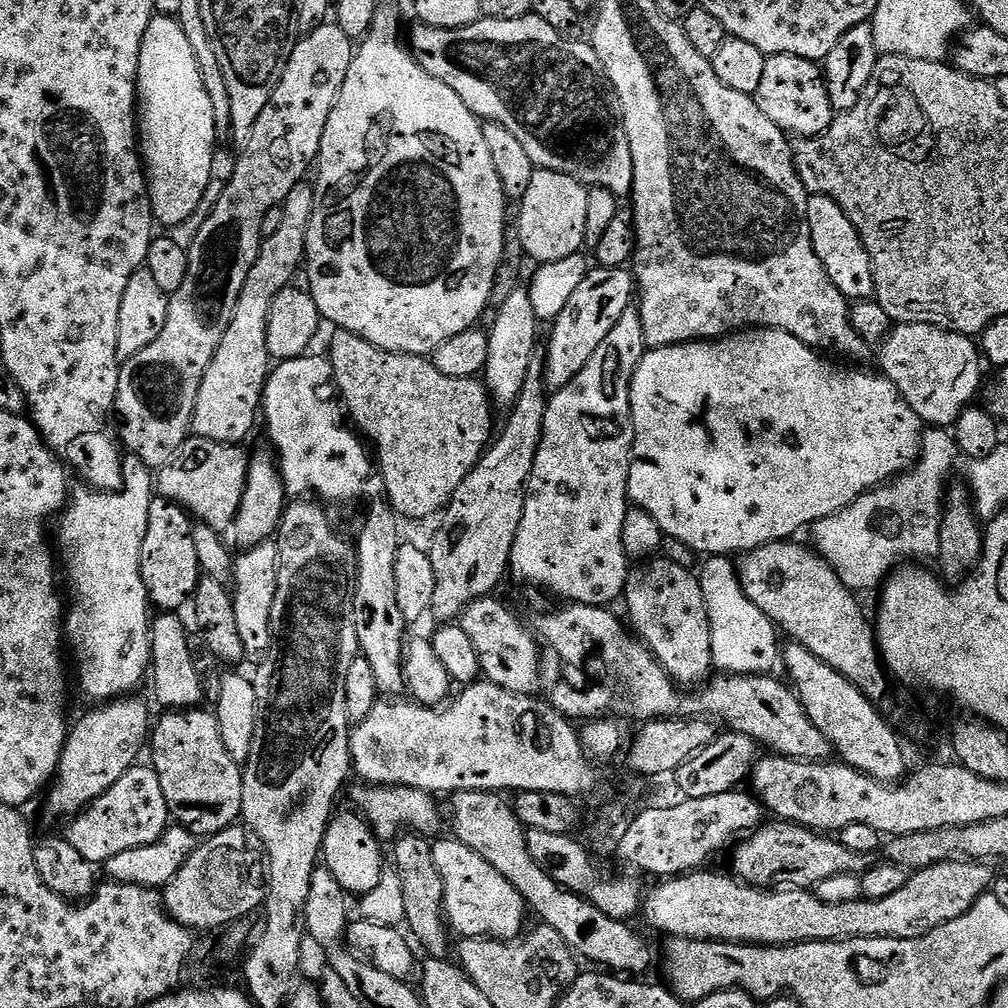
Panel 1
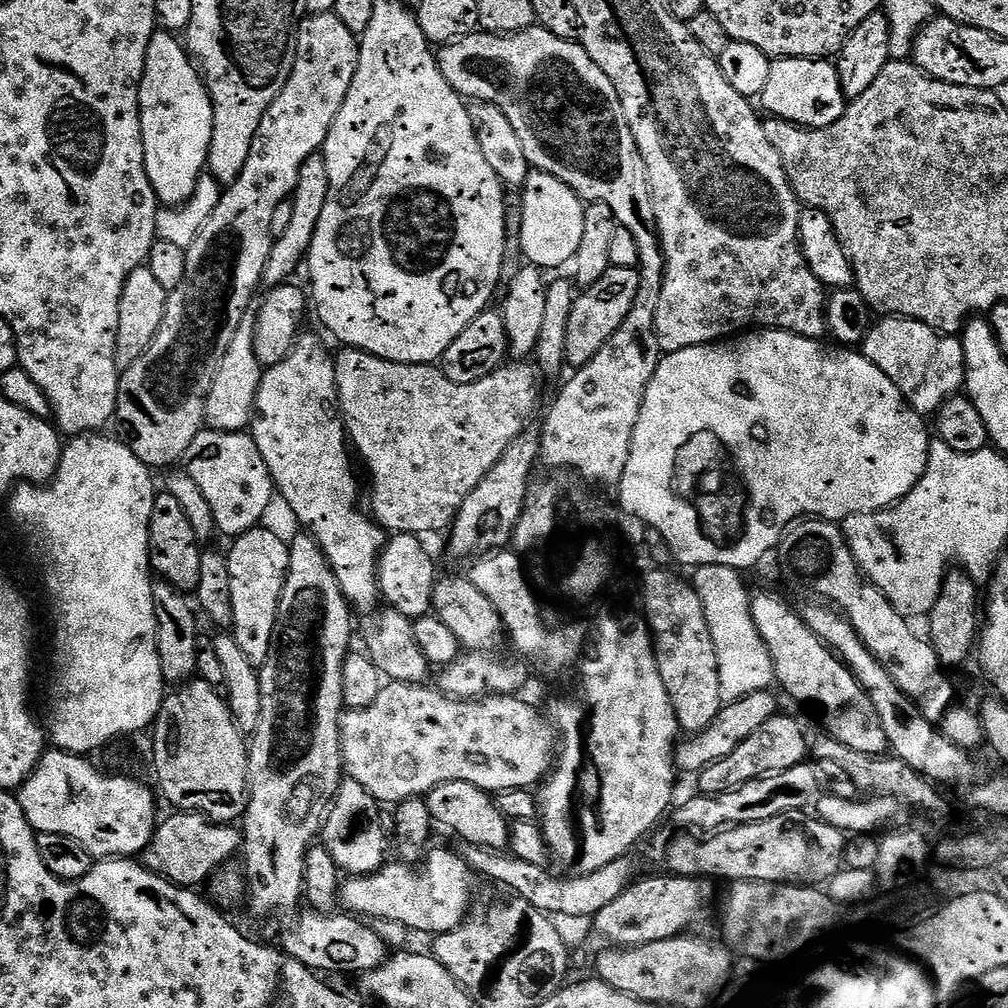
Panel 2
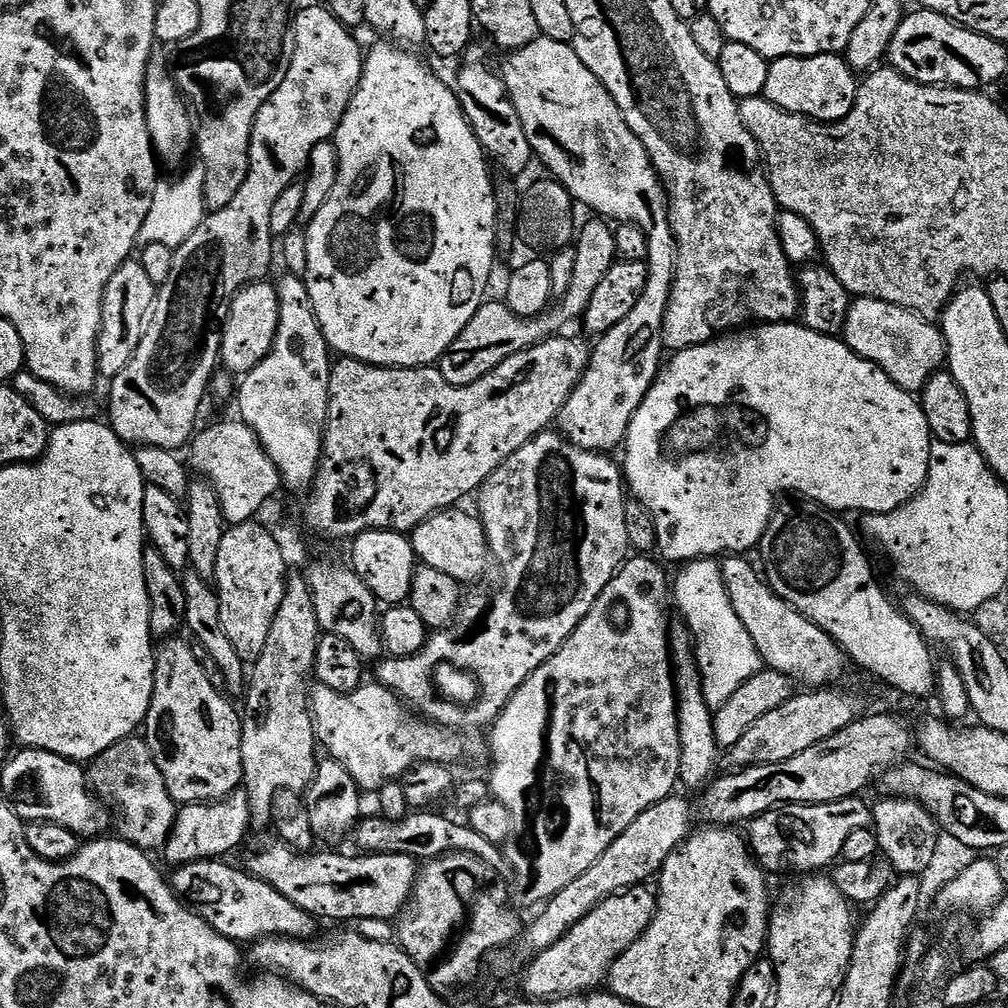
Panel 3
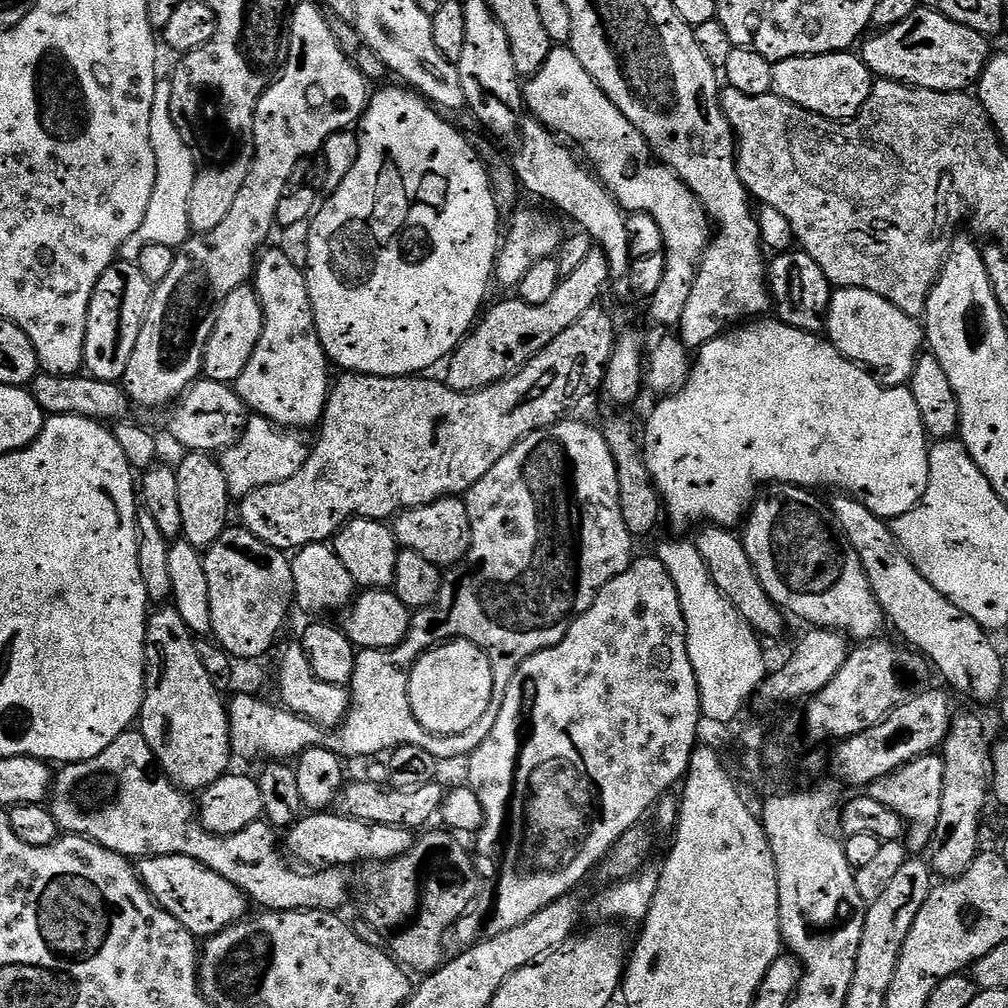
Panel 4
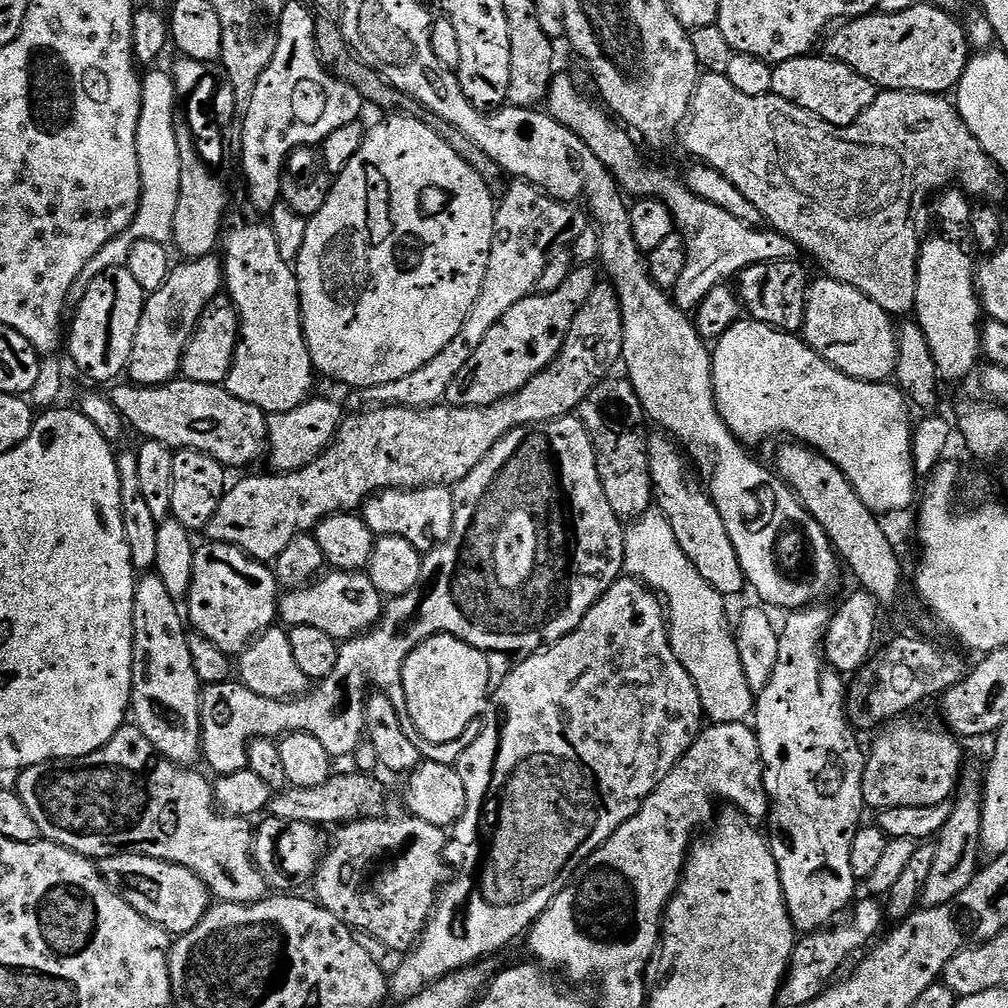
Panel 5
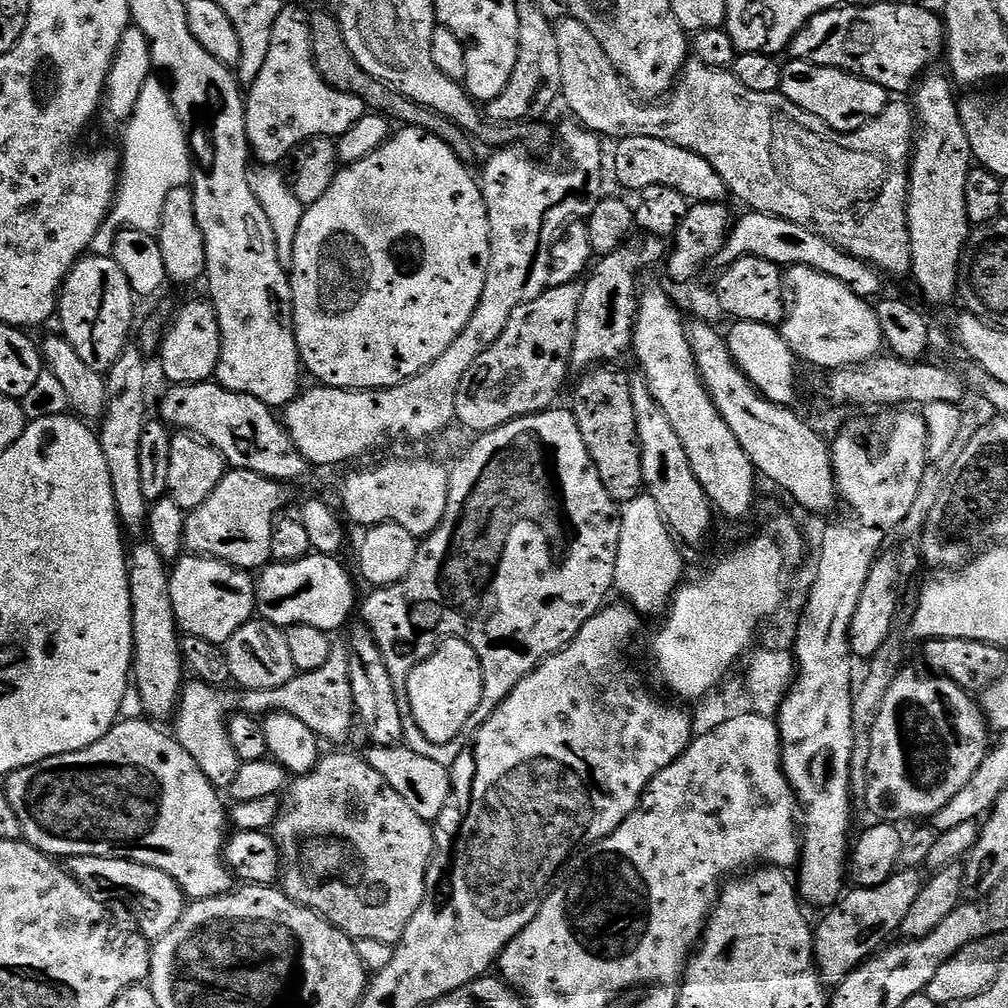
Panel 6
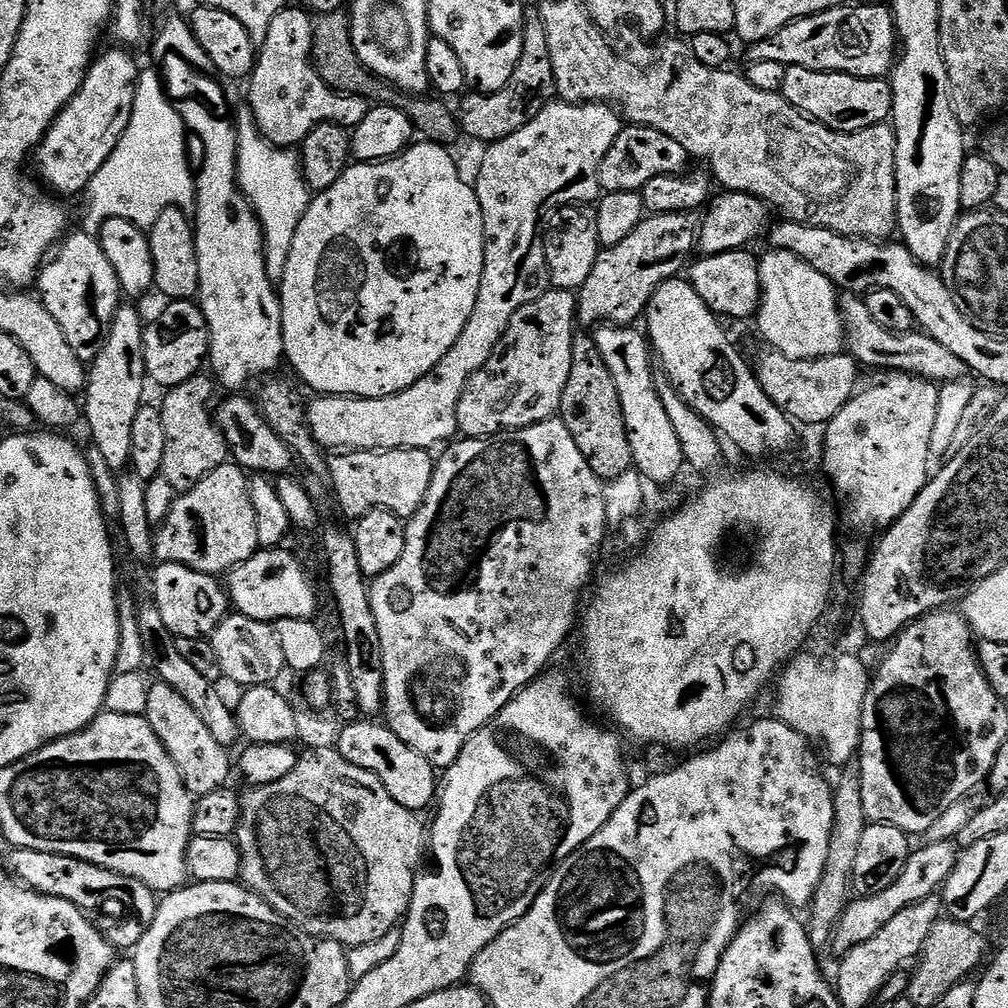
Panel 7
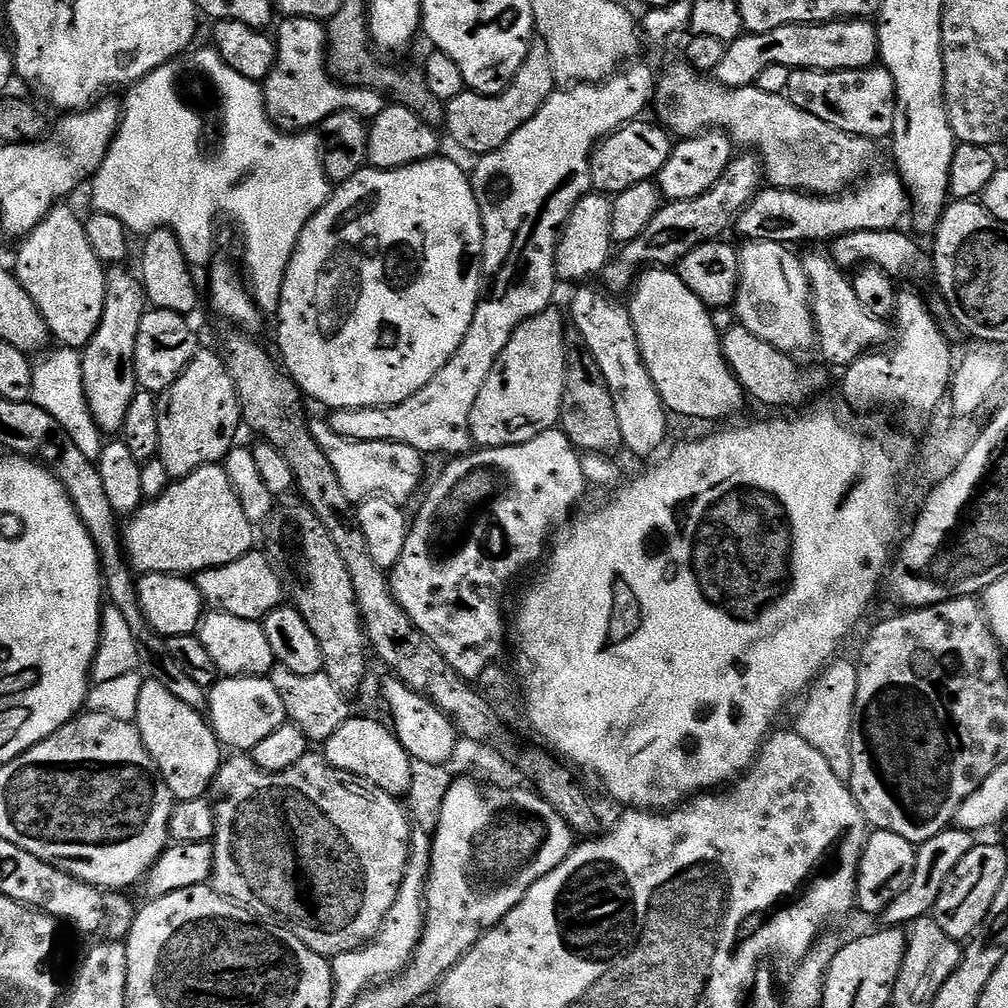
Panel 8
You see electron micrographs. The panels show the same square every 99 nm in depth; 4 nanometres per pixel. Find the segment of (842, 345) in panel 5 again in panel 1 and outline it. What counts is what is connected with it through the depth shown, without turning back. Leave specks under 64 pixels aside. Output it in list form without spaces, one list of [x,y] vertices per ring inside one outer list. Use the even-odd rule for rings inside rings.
[[[896,324],[884,339],[884,343],[879,345],[878,352],[880,352],[879,371],[888,377],[889,382],[902,394],[910,410],[914,410],[914,414],[918,414],[918,418],[925,425],[951,429],[956,419],[975,401],[972,400],[975,396],[977,399],[981,391],[981,353],[969,337],[957,332],[948,332],[944,328],[935,328],[929,324]]]

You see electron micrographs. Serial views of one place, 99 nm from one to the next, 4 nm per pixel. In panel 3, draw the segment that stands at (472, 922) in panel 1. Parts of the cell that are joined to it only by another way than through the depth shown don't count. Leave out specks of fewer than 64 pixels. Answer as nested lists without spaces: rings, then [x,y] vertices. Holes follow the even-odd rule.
[[[271,838],[265,844],[260,844],[248,857],[242,861],[243,867],[250,875],[256,876],[284,894],[302,910],[311,916],[324,920],[348,920],[355,922],[360,919],[380,919],[395,921],[404,910],[404,905],[412,896],[412,886],[416,883],[418,864],[411,856],[402,854],[355,854],[343,856],[340,852],[320,852],[315,854],[301,854],[295,852],[289,844],[279,838]]]

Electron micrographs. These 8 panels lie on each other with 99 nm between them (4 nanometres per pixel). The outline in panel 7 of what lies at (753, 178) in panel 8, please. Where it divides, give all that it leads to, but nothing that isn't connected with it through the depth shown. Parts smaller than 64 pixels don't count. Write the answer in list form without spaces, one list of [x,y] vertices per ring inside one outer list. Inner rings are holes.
[[[675,212],[674,214],[645,215],[644,221],[618,246],[610,246],[598,254],[594,262],[594,270],[590,270],[590,278],[578,289],[576,296],[576,314],[581,325],[600,326],[607,322],[612,326],[632,326],[636,319],[645,315],[648,303],[658,286],[665,280],[681,275],[686,265],[693,259],[698,246],[698,220],[691,212]]]

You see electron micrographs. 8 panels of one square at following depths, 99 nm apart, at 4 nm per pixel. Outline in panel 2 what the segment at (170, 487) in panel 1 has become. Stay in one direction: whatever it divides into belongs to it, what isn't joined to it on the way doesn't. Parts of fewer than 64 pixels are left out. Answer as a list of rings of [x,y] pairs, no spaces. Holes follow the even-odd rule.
[[[201,430],[186,446],[182,461],[183,471],[188,472],[206,502],[210,502],[217,533],[235,538],[257,527],[274,500],[272,475],[258,454],[258,446],[247,431],[214,432]]]

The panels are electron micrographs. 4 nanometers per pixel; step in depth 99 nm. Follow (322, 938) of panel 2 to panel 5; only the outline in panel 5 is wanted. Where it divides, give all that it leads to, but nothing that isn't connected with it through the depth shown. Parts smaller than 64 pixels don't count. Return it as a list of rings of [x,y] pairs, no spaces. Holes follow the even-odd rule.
[[[119,852],[117,856],[103,857],[99,861],[98,867],[104,873],[108,883],[124,899],[132,903],[134,910],[141,912],[146,919],[157,924],[159,928],[165,928],[173,937],[179,938],[190,930],[194,930],[194,926],[198,926],[198,922],[202,922],[202,918],[209,910],[210,891],[207,885],[204,884],[202,878],[198,878],[198,874],[194,874],[177,864],[171,864],[165,860],[150,858],[142,854],[134,854],[133,852]]]

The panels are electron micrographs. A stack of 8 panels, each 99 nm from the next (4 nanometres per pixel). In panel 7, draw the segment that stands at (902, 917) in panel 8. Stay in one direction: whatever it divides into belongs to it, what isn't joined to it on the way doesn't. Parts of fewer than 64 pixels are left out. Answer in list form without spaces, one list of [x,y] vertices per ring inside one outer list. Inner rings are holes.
[[[947,840],[937,844],[925,843],[923,847],[917,847],[908,857],[906,870],[902,870],[898,882],[894,882],[890,890],[882,890],[873,896],[861,896],[849,903],[848,909],[840,915],[836,924],[836,932],[830,945],[831,951],[843,954],[869,938],[874,938],[874,934],[878,934],[878,930],[882,930],[882,926],[886,926],[890,918],[895,918],[901,910],[906,910],[906,906],[914,906],[914,902],[922,902],[922,898],[937,895],[943,889],[956,865],[957,845]]]

